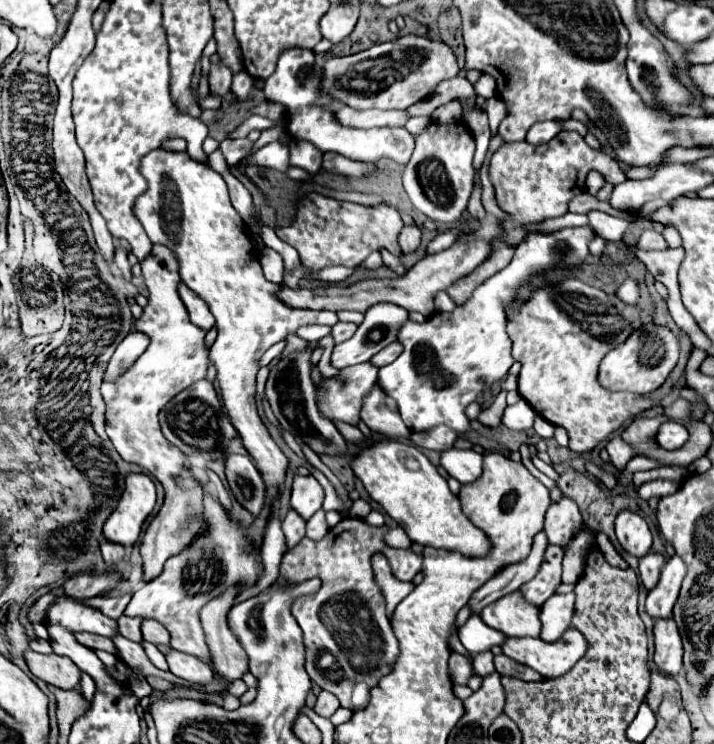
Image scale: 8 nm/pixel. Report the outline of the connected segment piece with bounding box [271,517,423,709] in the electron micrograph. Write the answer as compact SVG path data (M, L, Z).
M345 517L321 541L303 537L293 549L283 555L279 577L271 589L283 589L287 583L303 583L319 577L323 581L315 595L299 597L293 605L293 617L303 631L305 669L309 677L325 691L331 691L341 701L341 707L353 709L351 695L357 683L373 687L387 675L399 655L399 645L385 621L385 599L373 581L371 555L383 553L399 581L413 581L423 569L423 557L411 549L395 549L385 543L387 525L373 527L363 519Z

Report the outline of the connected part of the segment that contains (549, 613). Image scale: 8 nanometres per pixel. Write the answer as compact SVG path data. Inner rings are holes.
M575 593L567 595L555 595L551 601L545 601L541 605L541 639L545 643L555 643L565 629L571 627L571 619L575 615Z

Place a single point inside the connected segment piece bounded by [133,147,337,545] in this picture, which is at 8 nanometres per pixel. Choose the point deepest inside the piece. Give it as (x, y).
(186, 207)

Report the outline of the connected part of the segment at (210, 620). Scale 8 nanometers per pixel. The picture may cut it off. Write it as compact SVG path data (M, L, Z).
M223 593L223 597L209 601L201 611L201 623L207 635L209 649L213 653L215 671L227 681L239 679L247 671L247 655L227 627L227 613L235 595L237 593Z

